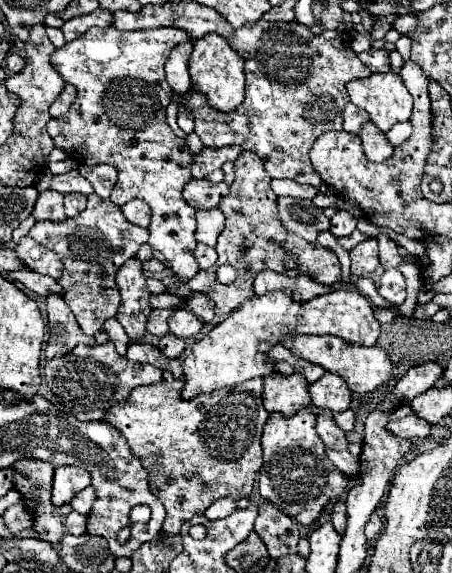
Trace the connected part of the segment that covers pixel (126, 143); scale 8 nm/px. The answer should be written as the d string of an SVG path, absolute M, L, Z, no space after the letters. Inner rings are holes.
M94 27L88 29L86 35L56 49L56 53L52 55L52 65L66 83L72 83L76 87L78 97L66 115L48 121L48 135L52 137L54 147L66 151L68 157L78 161L80 165L94 167L106 163L118 171L118 181L110 195L110 201L114 205L124 205L132 199L142 199L150 205L152 223L148 227L148 245L162 253L172 271L182 277L182 283L168 287L168 293L186 299L192 293L186 281L198 273L198 263L194 259L196 211L194 207L190 207L190 203L186 203L186 199L182 199L182 189L192 179L190 167L194 163L194 155L190 155L190 149L166 125L166 107L172 99L172 87L166 83L164 75L164 65L170 57L170 51L174 51L174 47L184 41L190 41L190 35L176 27L162 27L150 31L118 31L114 27Z

